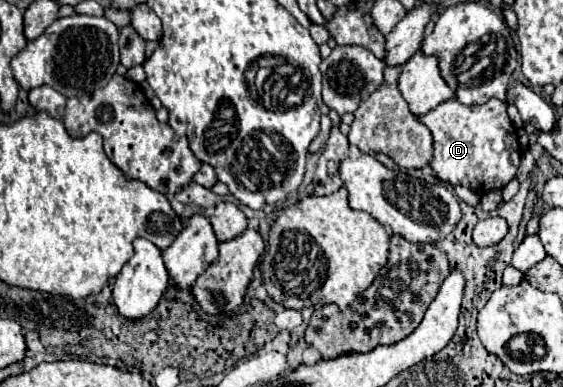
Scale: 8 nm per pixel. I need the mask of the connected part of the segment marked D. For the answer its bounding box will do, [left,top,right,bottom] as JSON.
[418,99,522,195]

